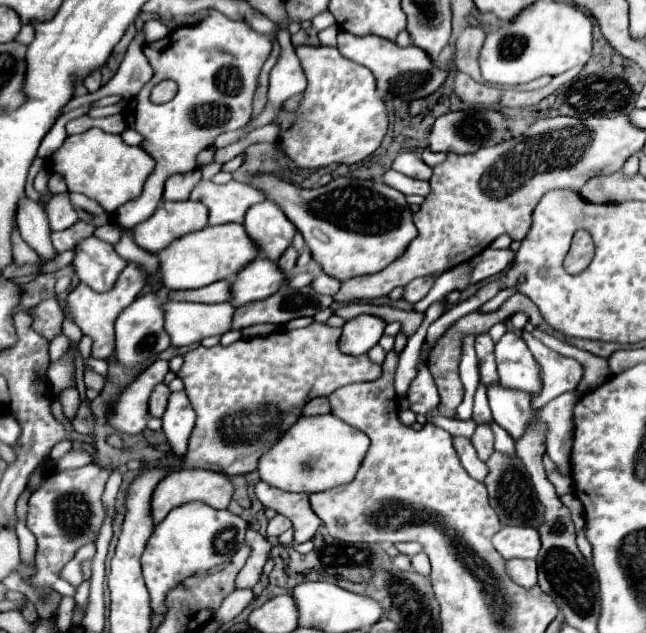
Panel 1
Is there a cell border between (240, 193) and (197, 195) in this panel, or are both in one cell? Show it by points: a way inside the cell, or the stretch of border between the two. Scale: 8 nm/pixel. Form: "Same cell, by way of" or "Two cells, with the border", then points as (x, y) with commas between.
Same cell, by way of (219, 196)

